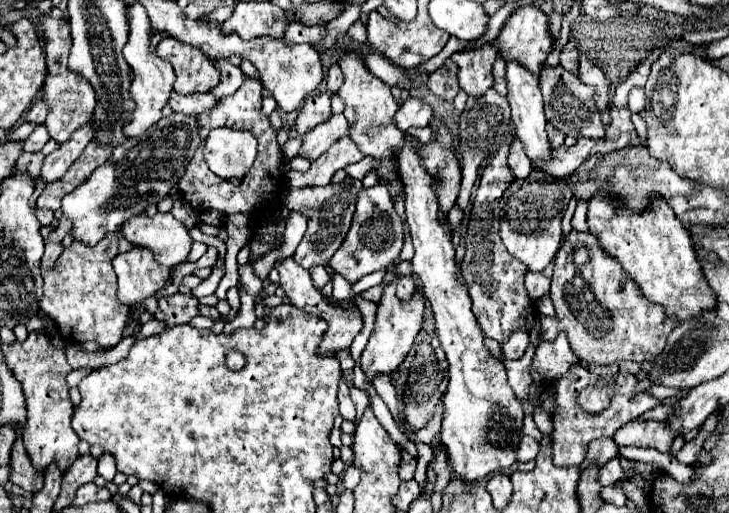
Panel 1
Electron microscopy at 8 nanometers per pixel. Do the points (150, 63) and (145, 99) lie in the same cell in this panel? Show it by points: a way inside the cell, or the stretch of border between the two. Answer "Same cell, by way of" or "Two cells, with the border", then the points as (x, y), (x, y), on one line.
Same cell, by way of (148, 81)

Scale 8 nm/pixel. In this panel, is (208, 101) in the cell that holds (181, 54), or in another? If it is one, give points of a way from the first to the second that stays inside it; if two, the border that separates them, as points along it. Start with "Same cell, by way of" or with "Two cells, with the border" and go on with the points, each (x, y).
Two cells, with the border (173, 90), (176, 93), (184, 95), (197, 94), (197, 92), (210, 92)

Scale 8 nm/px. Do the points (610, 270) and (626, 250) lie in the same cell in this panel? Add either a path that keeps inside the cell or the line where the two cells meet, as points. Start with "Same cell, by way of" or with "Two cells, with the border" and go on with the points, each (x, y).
Two cells, with the border (590, 230), (598, 237), (603, 250), (607, 251), (611, 258), (617, 259), (620, 262), (622, 269), (640, 286), (646, 299), (654, 303)

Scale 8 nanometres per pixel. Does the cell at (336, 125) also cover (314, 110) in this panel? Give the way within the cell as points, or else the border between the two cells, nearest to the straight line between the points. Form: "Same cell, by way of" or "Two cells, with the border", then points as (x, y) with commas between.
Two cells, with the border (303, 136), (308, 131), (311, 131), (314, 127), (316, 127), (316, 125), (320, 125), (320, 123), (325, 123), (331, 117), (331, 114)

